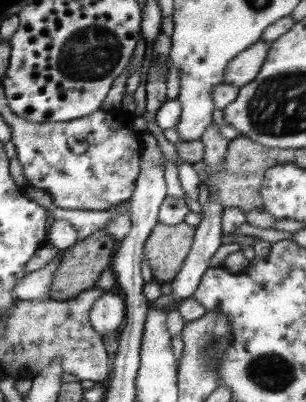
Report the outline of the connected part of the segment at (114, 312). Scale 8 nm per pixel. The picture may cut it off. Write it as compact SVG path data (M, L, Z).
M115 290L104 292L89 313L90 324L100 336L118 328L125 317L123 297Z

